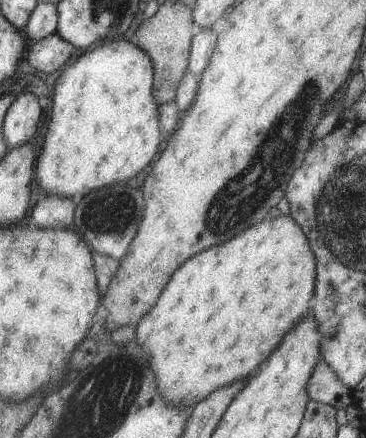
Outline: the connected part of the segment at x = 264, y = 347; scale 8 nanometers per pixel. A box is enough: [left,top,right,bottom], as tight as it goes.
[136,217,317,409]

